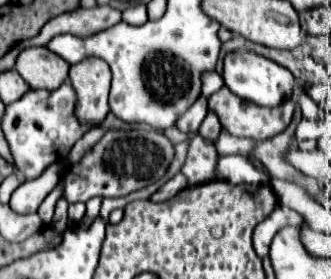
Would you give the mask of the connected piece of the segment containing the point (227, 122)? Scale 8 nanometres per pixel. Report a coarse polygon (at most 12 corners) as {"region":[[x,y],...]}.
{"region":[[226,86],[208,98],[230,134],[268,140],[288,128],[290,100],[264,108]]}

